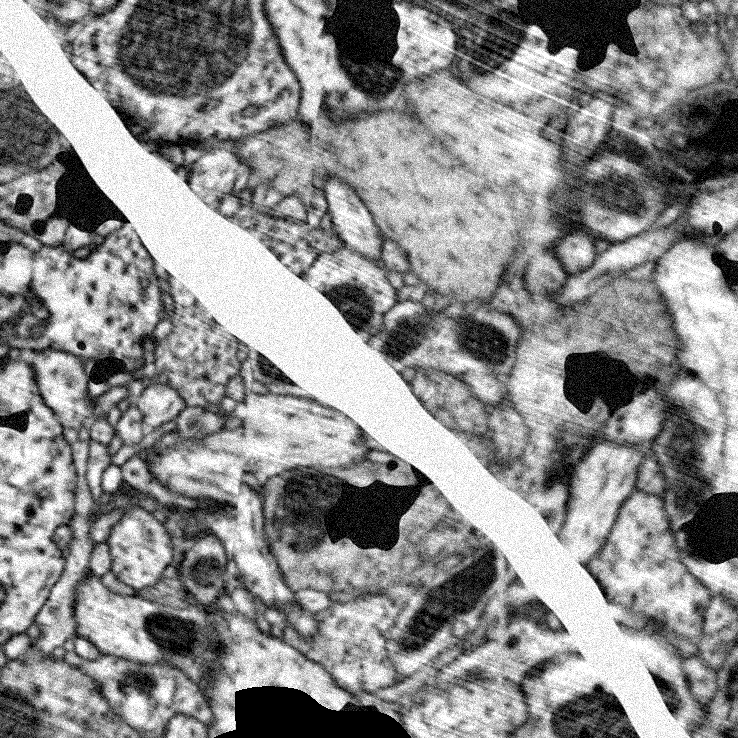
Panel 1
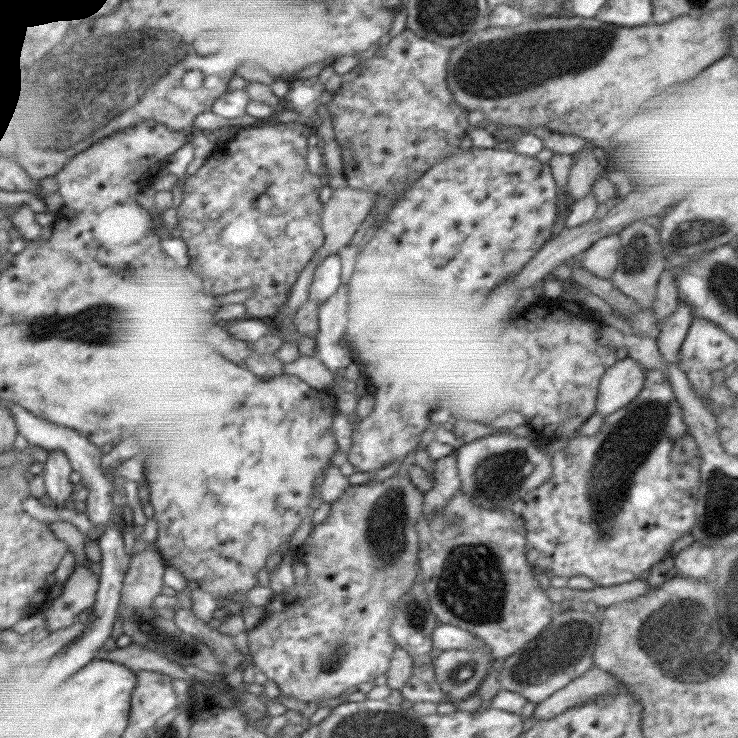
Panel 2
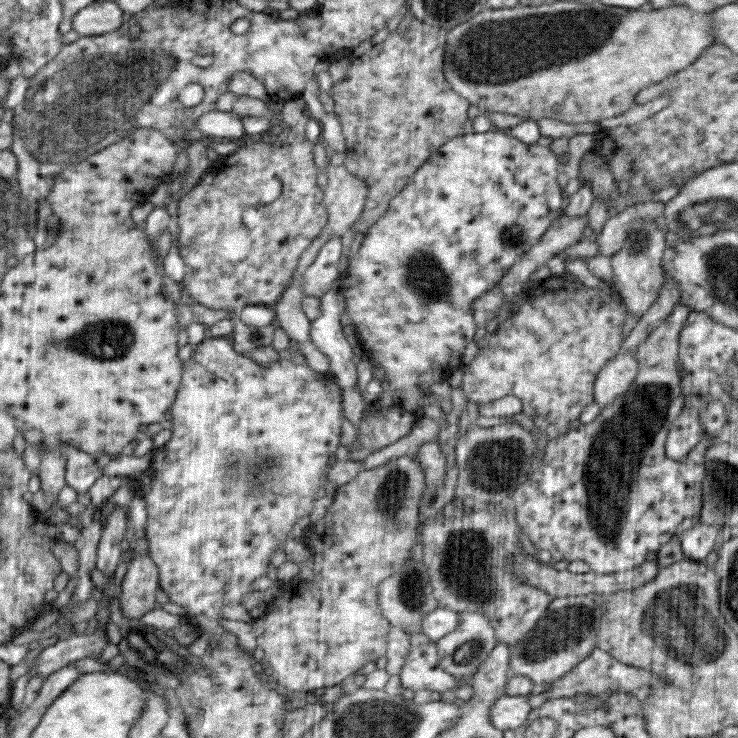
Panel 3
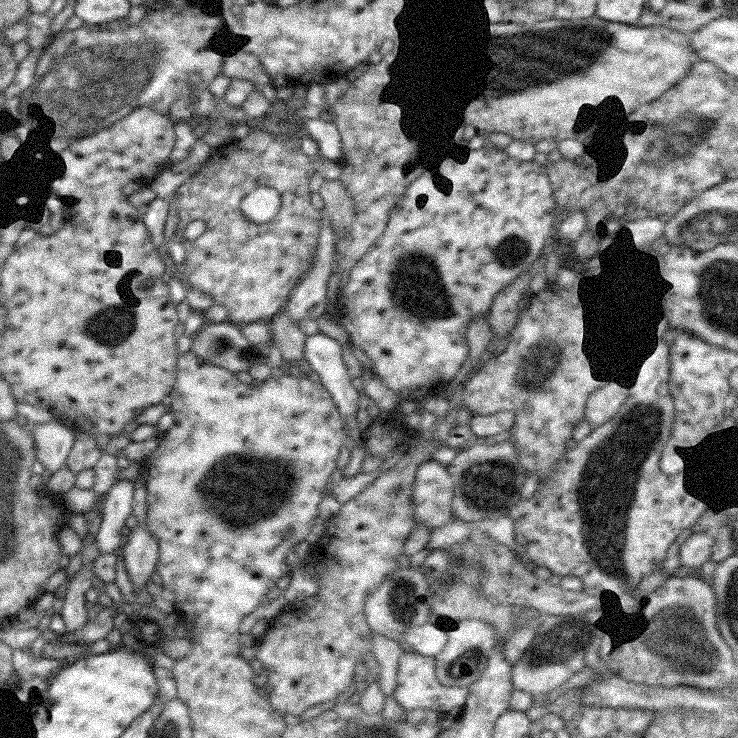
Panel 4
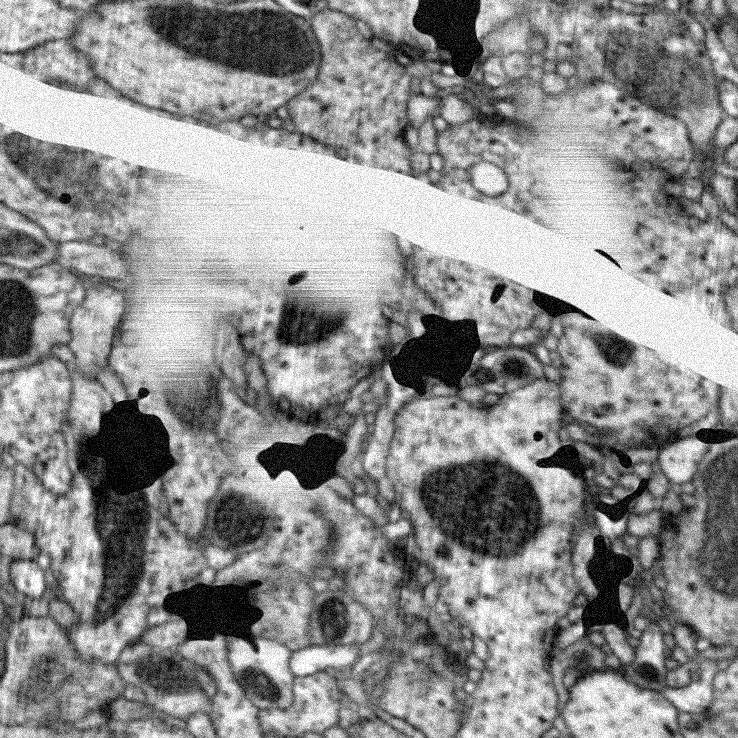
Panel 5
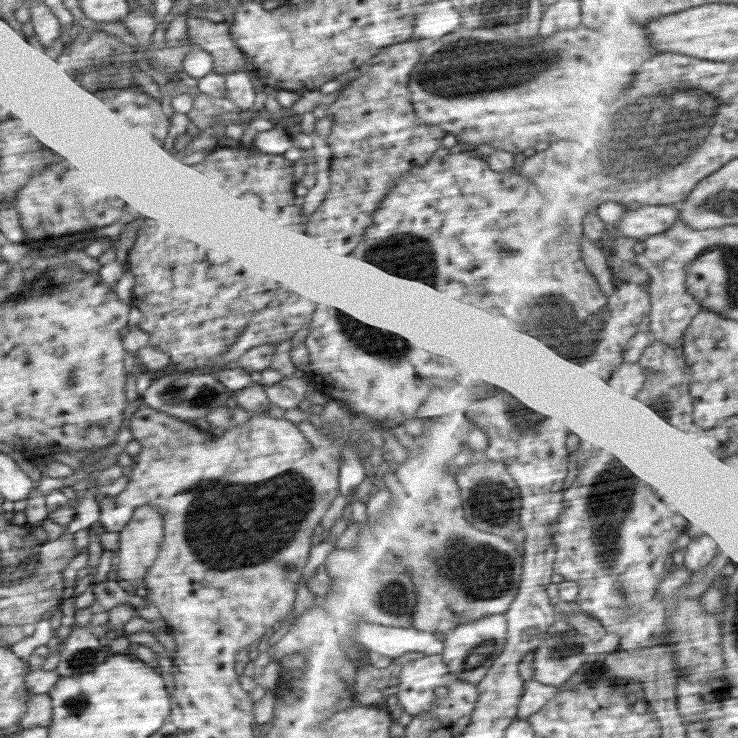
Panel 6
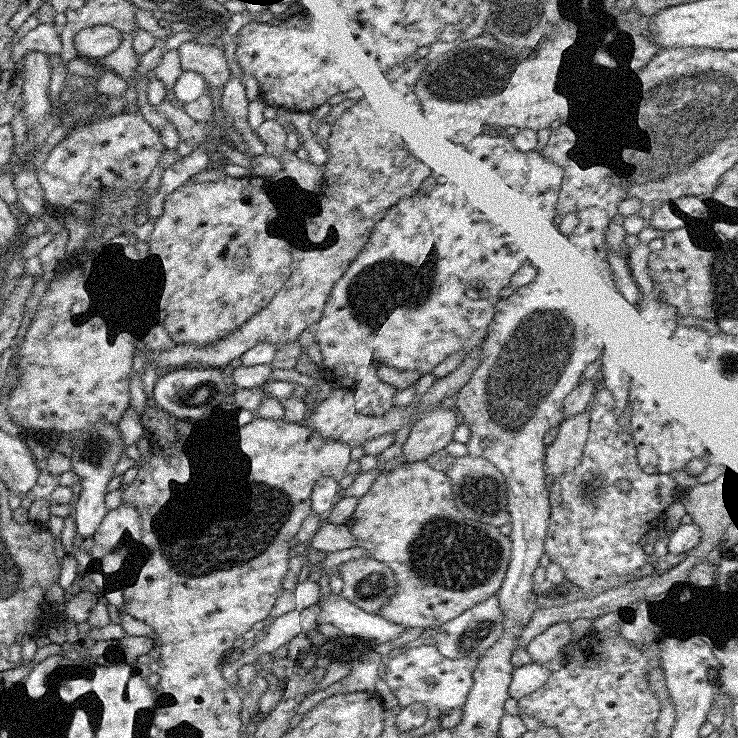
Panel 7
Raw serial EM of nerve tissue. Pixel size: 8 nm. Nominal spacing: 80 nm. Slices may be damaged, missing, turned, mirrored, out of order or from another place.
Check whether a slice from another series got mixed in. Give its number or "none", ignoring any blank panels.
1

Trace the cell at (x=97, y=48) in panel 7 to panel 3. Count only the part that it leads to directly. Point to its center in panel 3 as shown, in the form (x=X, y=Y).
(x=100, y=18)

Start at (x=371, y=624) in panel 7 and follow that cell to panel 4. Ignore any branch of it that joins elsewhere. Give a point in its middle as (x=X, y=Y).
(x=429, y=640)

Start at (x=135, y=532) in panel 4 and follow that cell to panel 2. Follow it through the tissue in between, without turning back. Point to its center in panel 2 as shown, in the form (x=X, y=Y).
(x=146, y=577)

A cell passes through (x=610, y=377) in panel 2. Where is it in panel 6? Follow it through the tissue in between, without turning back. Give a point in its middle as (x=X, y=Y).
(x=625, y=384)

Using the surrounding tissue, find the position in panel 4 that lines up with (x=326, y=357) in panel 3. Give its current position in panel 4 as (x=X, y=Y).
(x=323, y=372)

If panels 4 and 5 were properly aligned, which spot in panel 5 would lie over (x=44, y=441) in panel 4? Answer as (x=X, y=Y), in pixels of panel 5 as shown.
(x=685, y=461)

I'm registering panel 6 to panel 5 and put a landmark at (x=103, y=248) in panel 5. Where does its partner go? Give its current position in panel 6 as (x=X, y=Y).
(x=624, y=209)

